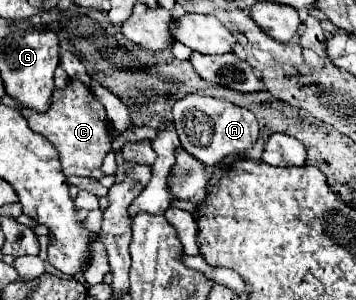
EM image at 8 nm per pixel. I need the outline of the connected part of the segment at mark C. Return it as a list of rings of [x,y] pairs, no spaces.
[[[73,80],[67,84],[67,88],[53,90],[51,104],[45,112],[21,108],[21,114],[27,118],[33,132],[45,136],[55,146],[65,176],[89,176],[103,164],[103,158],[109,152],[111,144],[111,126],[105,108],[85,84]]]

